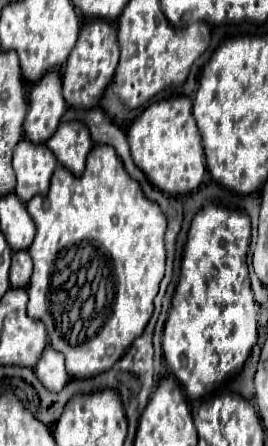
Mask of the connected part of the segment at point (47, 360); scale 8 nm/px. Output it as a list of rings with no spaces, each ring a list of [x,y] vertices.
[[[51,346],[45,348],[35,374],[39,378],[39,382],[49,390],[49,392],[61,392],[63,386],[69,380],[69,374],[65,370],[65,360],[61,352],[55,352]]]

